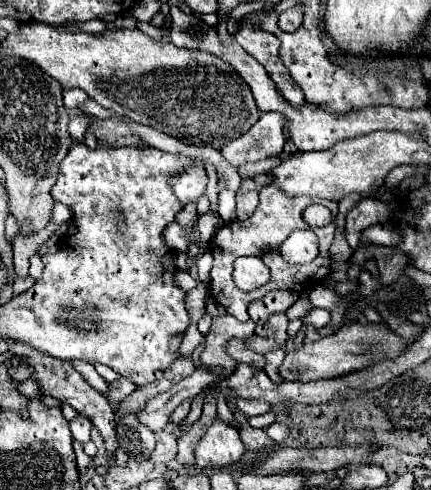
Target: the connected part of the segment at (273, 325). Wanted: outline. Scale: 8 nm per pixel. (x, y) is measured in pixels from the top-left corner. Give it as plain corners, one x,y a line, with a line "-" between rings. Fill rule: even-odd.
275,314
269,318
267,324
257,326
255,334
261,338
269,338
275,344
283,346
287,342
287,324
289,324
289,318
285,314

